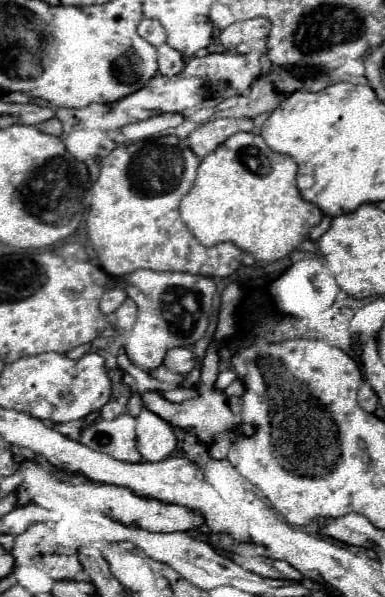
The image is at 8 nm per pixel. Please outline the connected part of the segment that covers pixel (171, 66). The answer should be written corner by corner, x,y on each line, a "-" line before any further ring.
169,44
159,46
159,74
175,76
183,70
183,66
185,66
185,58
181,52
171,48

